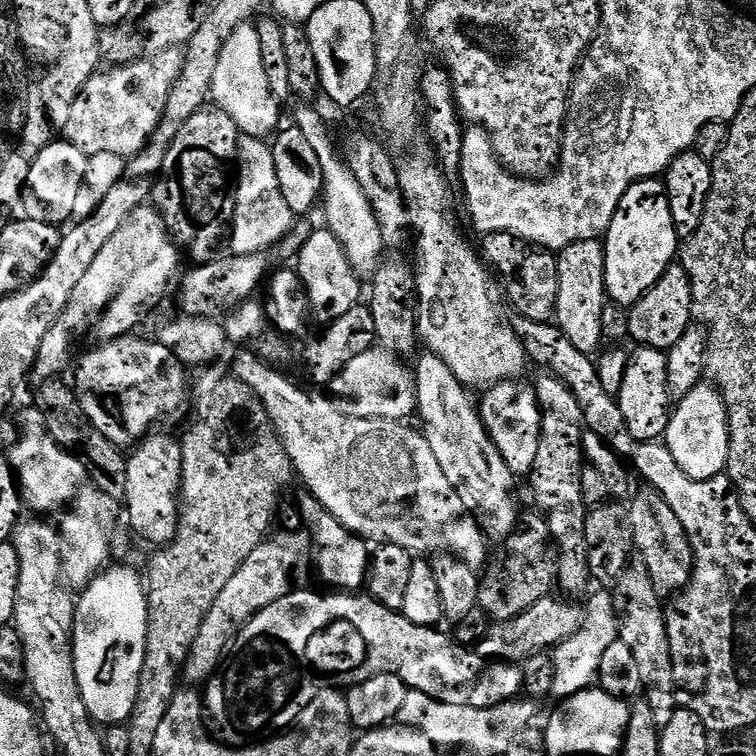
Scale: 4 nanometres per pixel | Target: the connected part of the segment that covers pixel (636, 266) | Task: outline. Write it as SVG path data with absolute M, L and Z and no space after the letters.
M659 179L639 180L628 187L626 194L622 194L622 202L618 202L618 210L602 243L606 258L604 281L609 301L623 306L638 303L678 256L674 218L670 218L670 202Z

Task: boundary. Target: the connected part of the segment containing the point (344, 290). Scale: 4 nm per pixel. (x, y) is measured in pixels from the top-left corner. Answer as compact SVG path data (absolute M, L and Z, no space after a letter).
M327 230L313 231L309 235L306 246L302 246L298 257L298 271L308 292L308 306L315 319L317 316L323 322L337 320L346 314L346 310L361 303L362 281L354 274L342 246L338 246L338 238L334 238L334 234Z

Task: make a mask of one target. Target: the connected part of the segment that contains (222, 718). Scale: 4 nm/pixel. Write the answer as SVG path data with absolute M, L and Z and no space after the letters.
M293 590L288 595L281 598L278 602L274 602L270 606L266 606L262 611L253 618L249 624L236 635L232 641L232 647L228 649L228 655L220 664L220 669L215 672L211 680L207 681L206 689L202 696L202 703L206 713L207 723L210 725L211 731L225 745L228 746L251 746L257 742L263 742L277 734L283 733L285 730L291 729L296 723L296 719L304 713L304 708L309 704L319 692L325 692L328 688L337 690L347 690L354 684L366 682L366 678L374 678L378 674L394 674L398 678L402 678L402 682L411 691L421 692L422 694L430 694L430 698L434 698L438 702L449 703L450 706L466 706L466 707L492 707L498 706L502 701L500 695L500 671L502 671L499 663L491 660L484 660L473 649L464 648L456 643L451 635L448 636L444 632L439 632L439 627L418 626L414 622L410 622L404 617L403 612L395 612L386 606L382 606L371 596L367 594L328 594L332 596L323 596L320 592L299 592Z

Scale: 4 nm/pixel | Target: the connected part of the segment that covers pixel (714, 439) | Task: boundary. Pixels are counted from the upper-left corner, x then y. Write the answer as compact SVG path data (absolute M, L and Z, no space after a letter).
M708 382L690 390L671 409L662 440L674 454L674 462L690 478L709 480L721 475L728 466L728 411L719 391Z

